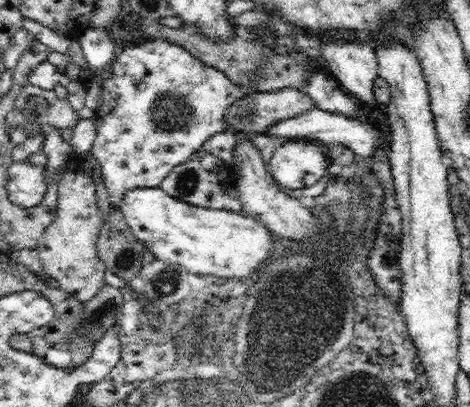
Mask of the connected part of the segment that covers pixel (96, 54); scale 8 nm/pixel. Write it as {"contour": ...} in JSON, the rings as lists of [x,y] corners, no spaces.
{"contour":[[[102,27],[86,29],[77,37],[87,62],[96,71],[105,70],[114,61],[114,38],[112,30]]]}

